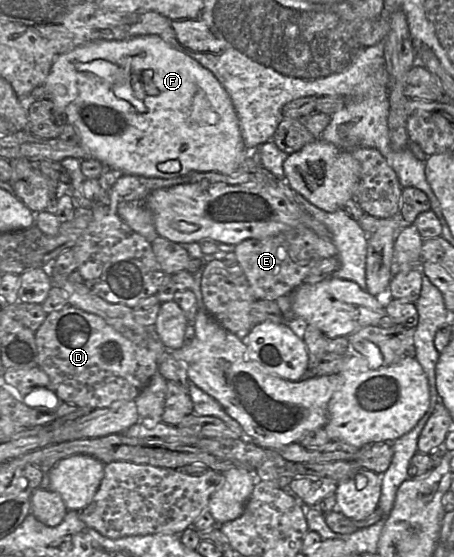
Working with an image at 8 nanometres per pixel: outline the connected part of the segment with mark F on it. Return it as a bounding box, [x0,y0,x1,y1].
[43,35,247,178]

